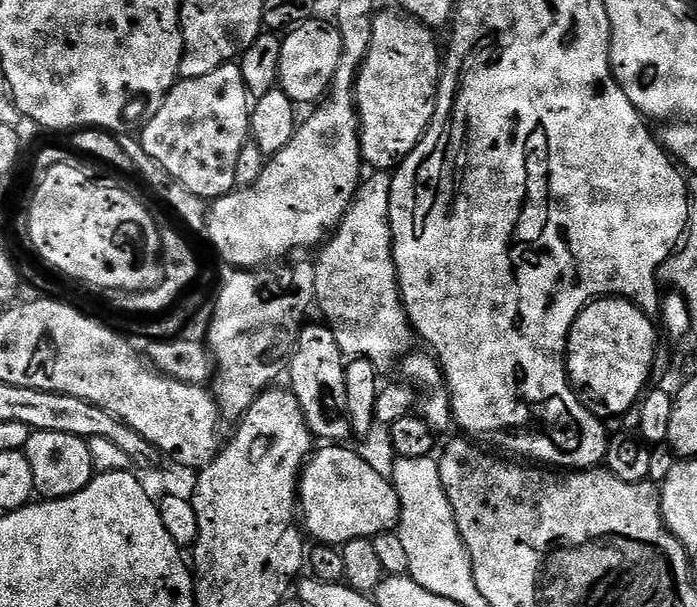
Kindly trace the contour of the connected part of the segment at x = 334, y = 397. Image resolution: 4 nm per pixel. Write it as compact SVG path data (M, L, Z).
M305 323L296 338L296 350L290 361L290 391L298 398L308 429L317 441L348 442L353 439L353 434L346 410L346 357L338 346L338 338L334 338L331 328L327 323L319 323Z

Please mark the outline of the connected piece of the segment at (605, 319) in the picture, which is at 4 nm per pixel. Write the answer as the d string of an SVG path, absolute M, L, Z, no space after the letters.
M599 297L580 312L568 335L565 364L573 391L579 394L580 401L591 410L593 416L599 416L602 420L623 417L643 397L658 355L654 324L655 321L635 301L624 297Z

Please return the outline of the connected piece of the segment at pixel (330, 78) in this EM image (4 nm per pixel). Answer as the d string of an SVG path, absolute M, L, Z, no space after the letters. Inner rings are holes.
M320 18L297 24L282 39L282 66L278 87L297 106L315 105L331 89L341 58L342 38L335 26L331 23L323 24ZM320 95L322 96L319 98Z

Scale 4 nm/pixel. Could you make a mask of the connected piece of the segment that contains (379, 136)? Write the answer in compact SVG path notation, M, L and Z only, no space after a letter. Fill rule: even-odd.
M403 10L377 11L372 18L372 37L366 58L356 78L356 112L360 116L360 154L372 170L395 170L428 133L436 113L436 91L442 75L442 48L436 45L433 29Z

